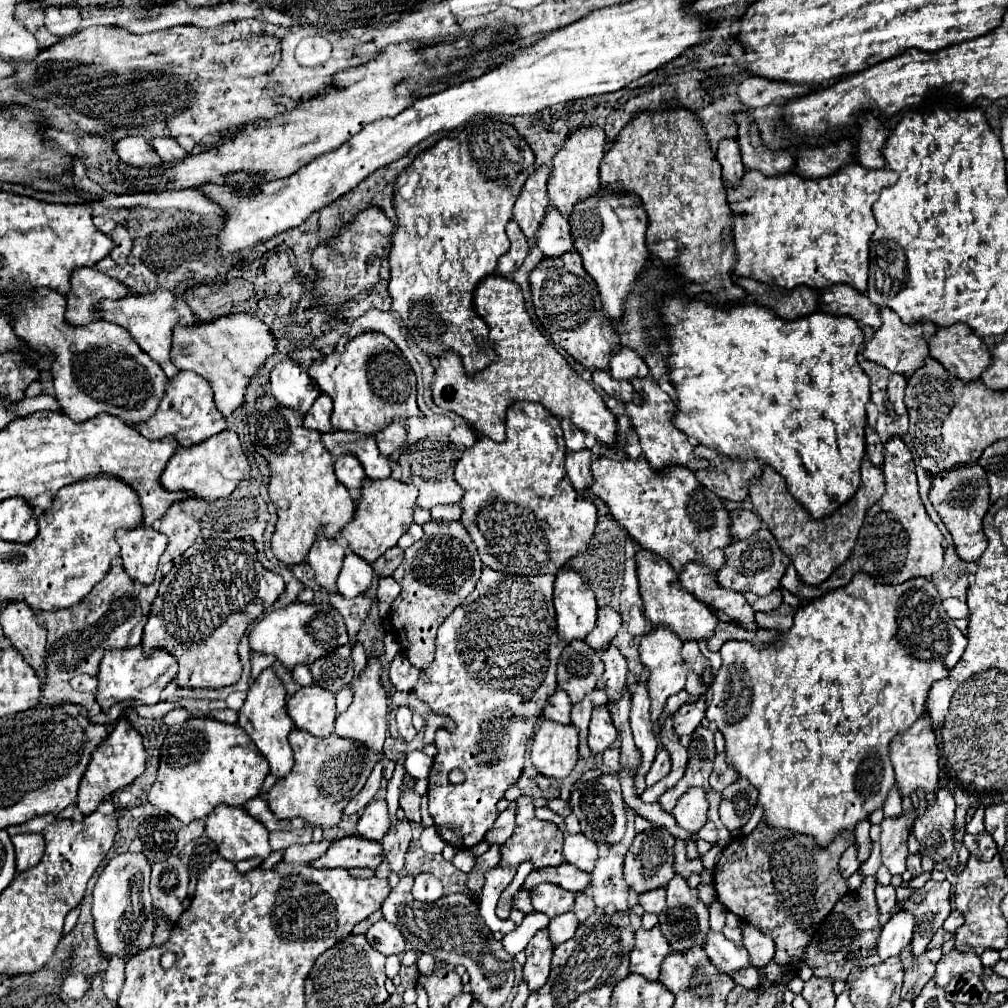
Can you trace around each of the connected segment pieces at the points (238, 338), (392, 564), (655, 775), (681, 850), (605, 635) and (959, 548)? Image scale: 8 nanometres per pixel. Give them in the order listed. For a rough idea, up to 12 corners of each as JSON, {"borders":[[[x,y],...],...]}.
{"borders":[[[248,314],[178,324],[170,360],[204,376],[222,416],[276,340]],[[400,546],[388,550],[372,568],[380,578],[392,576],[404,556]],[[666,750],[656,754],[646,784],[654,786],[672,770]],[[676,840],[676,874],[688,878],[704,870],[702,860],[686,858],[686,842]],[[610,606],[598,608],[598,620],[586,642],[604,650],[622,626]],[[980,464],[936,474],[930,502],[958,556],[986,550],[990,508]]]}

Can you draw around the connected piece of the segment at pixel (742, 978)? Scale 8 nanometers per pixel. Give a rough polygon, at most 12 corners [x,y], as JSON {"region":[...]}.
{"region":[[746,966],[732,978],[740,986],[760,990],[762,980],[754,966]]}

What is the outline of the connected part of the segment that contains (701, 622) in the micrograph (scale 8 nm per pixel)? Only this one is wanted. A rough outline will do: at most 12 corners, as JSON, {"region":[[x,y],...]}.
{"region":[[636,554],[644,614],[682,640],[710,640],[718,618],[676,570]]}

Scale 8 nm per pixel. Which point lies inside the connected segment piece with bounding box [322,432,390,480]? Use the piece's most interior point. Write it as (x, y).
(364, 447)

